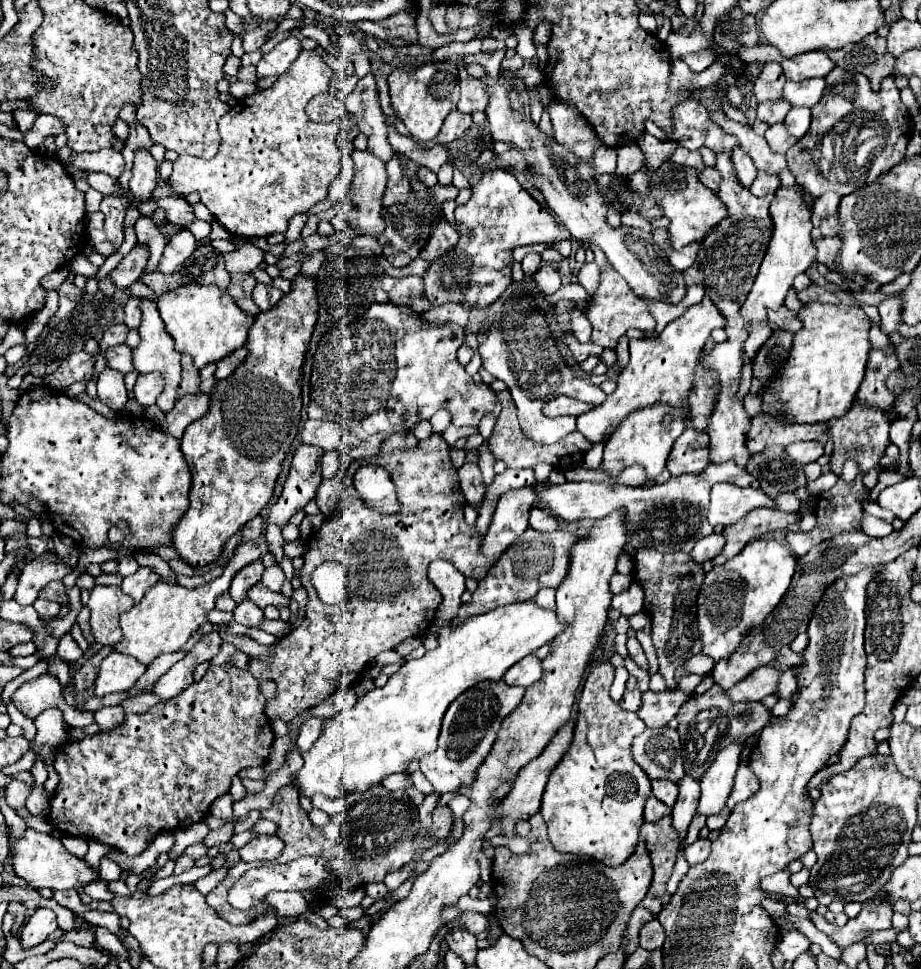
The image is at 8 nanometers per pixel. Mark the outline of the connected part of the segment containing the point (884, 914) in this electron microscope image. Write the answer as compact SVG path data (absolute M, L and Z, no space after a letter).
M865 902L859 916L849 920L843 928L837 928L829 938L839 946L839 950L843 950L855 942L861 942L875 930L891 928L891 916L893 902L877 902L877 906L869 906L869 902Z

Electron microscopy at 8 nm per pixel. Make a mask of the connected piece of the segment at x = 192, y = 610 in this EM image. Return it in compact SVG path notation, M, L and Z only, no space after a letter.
M241 540L235 546L233 558L231 562L225 566L223 574L199 588L183 588L179 584L169 584L165 580L159 580L147 594L145 598L135 604L131 610L127 610L125 614L121 614L121 630L123 630L123 638L121 642L115 646L117 652L121 654L129 654L133 658L137 658L139 662L143 662L145 666L151 664L151 660L161 654L161 652L177 652L179 648L185 646L185 642L191 638L191 634L203 624L207 622L207 614L215 608L215 598L225 594L229 590L229 584L233 580L233 576L247 564L259 560L261 550L255 542L247 542Z

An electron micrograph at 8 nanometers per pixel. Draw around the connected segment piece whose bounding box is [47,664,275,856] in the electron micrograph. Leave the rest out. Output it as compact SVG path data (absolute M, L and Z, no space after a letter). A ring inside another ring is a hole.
M231 664L211 666L207 670L207 676L201 678L201 682L187 686L173 700L159 702L159 704L155 704L145 714L129 714L125 718L125 722L119 728L111 730L111 732L99 732L99 734L87 736L87 738L83 738L79 742L67 742L67 744L55 748L55 770L57 770L57 774L59 774L61 780L59 780L59 786L55 790L55 794L53 794L53 798L51 798L51 806L49 806L49 816L47 818L51 820L51 824L59 832L63 832L67 836L95 838L95 840L101 840L101 842L105 842L109 846L119 848L127 856L139 856L147 848L147 844L151 842L151 838L159 830L165 830L165 828L169 828L169 830L183 830L183 828L189 828L195 822L201 822L209 814L211 804L217 798L221 798L221 796L225 796L229 792L231 780L233 780L233 776L241 768L247 768L247 766L263 766L265 764L275 736L273 736L273 730L271 730L269 720L263 714L263 708L265 708L265 696L259 692L259 682L247 670L235 668Z

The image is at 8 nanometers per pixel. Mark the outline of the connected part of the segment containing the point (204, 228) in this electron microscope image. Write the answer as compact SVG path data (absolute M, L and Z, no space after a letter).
M193 220L191 224L185 226L185 230L189 230L191 234L195 234L197 240L205 240L211 232L211 224L209 222L203 222L203 220Z

